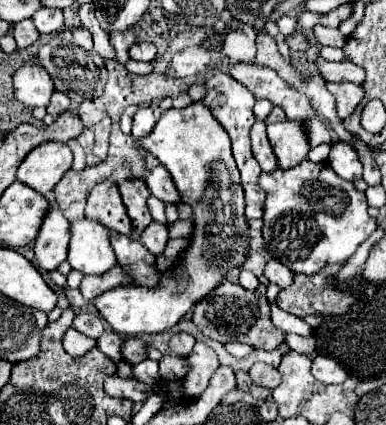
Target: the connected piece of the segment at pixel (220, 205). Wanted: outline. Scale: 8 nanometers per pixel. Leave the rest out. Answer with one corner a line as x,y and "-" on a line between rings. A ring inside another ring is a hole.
203,99
191,103
189,107
183,107
183,109
165,111
159,117
153,133
139,141
139,147
143,151
153,153
159,159
159,163
163,167
167,167
167,171
173,177
173,183
177,185
177,189
181,193
181,199
193,207
193,213
195,213
193,221
197,225
197,229
191,237
191,247
185,251
185,257
181,257
181,265
177,265
173,269
175,279
161,275
161,285
155,289
137,287
137,285
117,287
117,289
105,291
93,299
93,303
99,309
99,313
103,315
103,319
119,335
161,333
161,331
167,331
173,325
177,325
177,321
189,311
189,307
193,303
197,303
201,297
205,297
205,293
209,293
223,281
227,271
239,269
243,257
247,255
247,245
249,245
249,235
247,235
249,227
247,227
247,219
243,213
245,197
243,197
243,189
241,189
241,181
239,181
239,169
231,155
231,139
229,139
227,131
223,129
223,125
217,123
211,109
203,103

